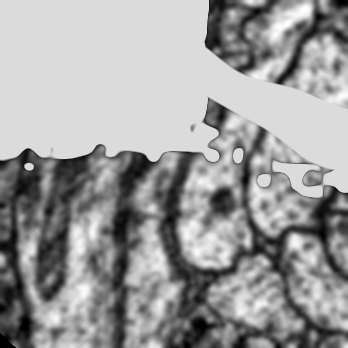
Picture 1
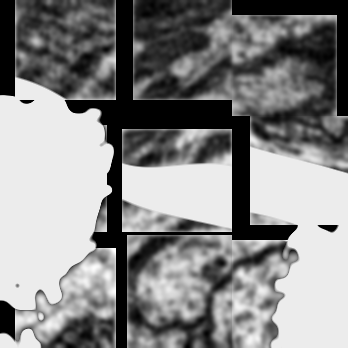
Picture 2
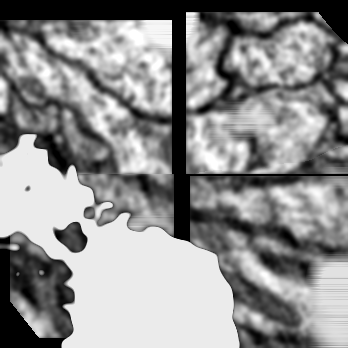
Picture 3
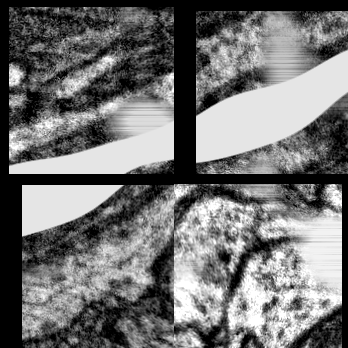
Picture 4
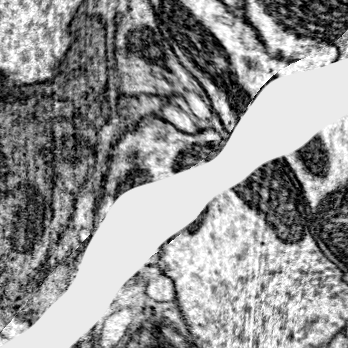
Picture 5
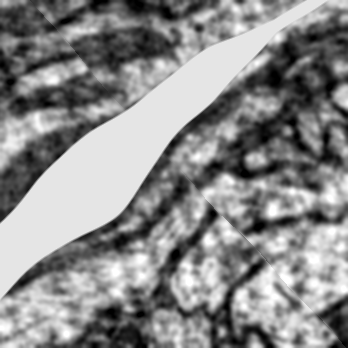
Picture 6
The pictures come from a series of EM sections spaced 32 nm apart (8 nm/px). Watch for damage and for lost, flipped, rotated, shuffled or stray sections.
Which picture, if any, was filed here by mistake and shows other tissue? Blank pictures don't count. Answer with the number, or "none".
5

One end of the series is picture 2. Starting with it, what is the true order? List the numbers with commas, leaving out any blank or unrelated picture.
2, 4, 6, 3, 1

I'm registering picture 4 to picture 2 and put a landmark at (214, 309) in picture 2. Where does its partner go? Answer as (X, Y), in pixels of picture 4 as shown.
(229, 322)

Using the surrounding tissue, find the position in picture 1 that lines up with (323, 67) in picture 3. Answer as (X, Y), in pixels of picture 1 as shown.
(318, 325)

